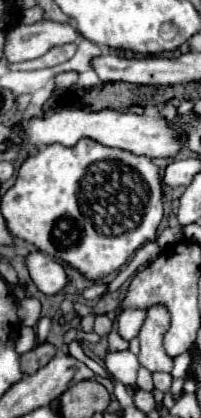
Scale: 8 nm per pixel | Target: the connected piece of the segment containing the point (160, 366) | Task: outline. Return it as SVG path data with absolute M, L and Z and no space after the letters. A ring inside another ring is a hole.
M152 306L148 308L148 316L144 326L138 334L140 338L140 366L148 368L150 372L172 372L174 358L170 358L164 350L164 334L170 326L170 314L166 306Z

